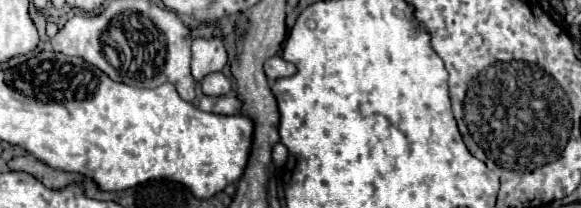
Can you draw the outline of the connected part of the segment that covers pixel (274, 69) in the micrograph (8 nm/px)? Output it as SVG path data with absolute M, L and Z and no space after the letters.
M274 55L266 61L266 77L270 81L276 81L276 79L282 79L282 77L290 77L296 73L296 67L288 61L284 61L282 57Z

